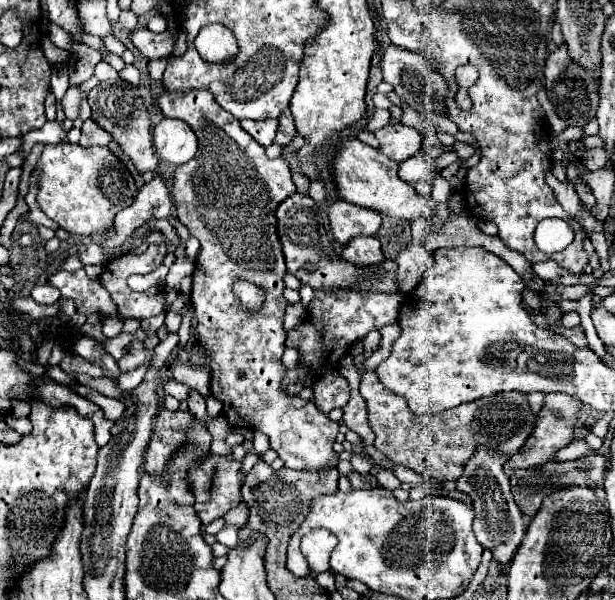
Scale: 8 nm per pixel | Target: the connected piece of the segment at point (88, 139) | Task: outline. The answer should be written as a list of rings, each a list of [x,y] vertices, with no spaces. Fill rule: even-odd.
[[[86,120],[80,130],[82,130],[82,136],[78,140],[80,146],[108,146],[112,140],[112,136],[104,132],[94,120]]]

